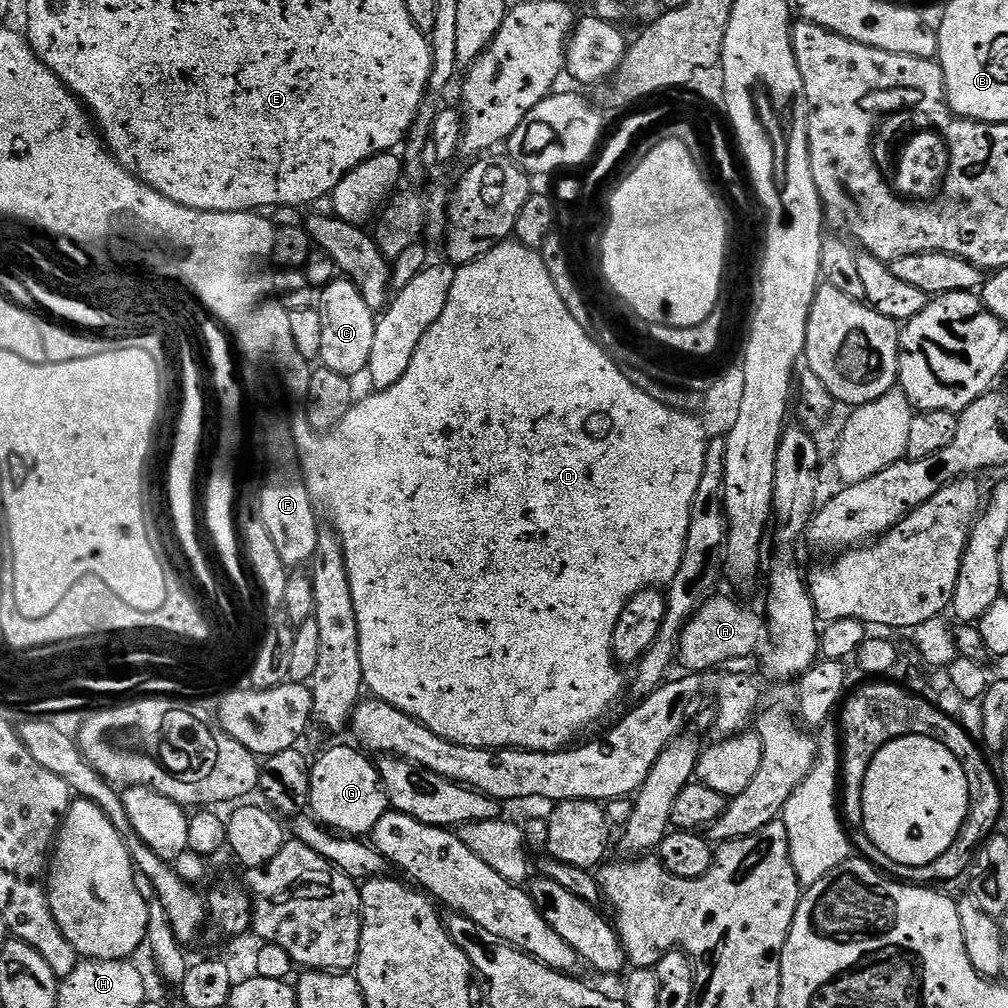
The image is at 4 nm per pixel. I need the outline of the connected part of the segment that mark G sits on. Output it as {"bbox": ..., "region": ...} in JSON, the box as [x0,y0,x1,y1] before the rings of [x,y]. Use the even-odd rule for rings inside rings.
{"bbox":[309,748,389,838],"region":[[[328,748],[320,757],[311,761],[309,805],[310,812],[325,828],[345,836],[364,838],[378,826],[378,818],[389,811],[388,796],[380,785],[380,773],[377,765],[367,760],[363,751],[355,752],[352,748]]]}

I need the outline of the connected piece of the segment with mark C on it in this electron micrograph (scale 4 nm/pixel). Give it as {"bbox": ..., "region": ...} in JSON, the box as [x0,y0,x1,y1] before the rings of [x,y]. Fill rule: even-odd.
{"bbox":[318,278,377,378],"region":[[[346,278],[330,282],[318,296],[318,307],[322,314],[322,354],[319,363],[349,378],[367,373],[370,362],[370,345],[374,342],[377,313],[366,306],[366,298]]]}

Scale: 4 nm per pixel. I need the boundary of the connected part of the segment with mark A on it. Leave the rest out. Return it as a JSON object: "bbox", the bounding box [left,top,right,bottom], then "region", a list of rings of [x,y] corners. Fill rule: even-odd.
{"bbox":[678,594,770,674],"region":[[[713,594],[688,620],[680,635],[678,664],[688,674],[699,674],[719,669],[727,660],[744,660],[769,643],[770,637],[763,615],[739,608],[728,596]],[[764,644],[764,646],[763,646]],[[760,648],[760,649],[759,649]]]}

